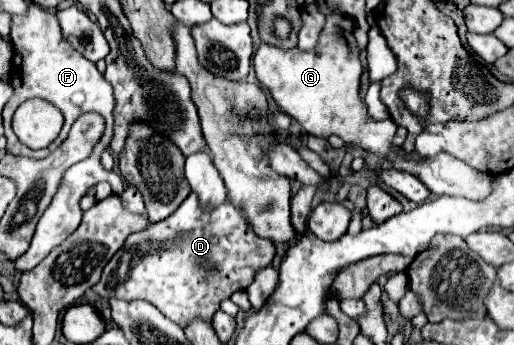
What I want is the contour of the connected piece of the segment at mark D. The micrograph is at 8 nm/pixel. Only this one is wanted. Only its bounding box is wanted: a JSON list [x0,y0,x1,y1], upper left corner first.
[94,192,276,328]

